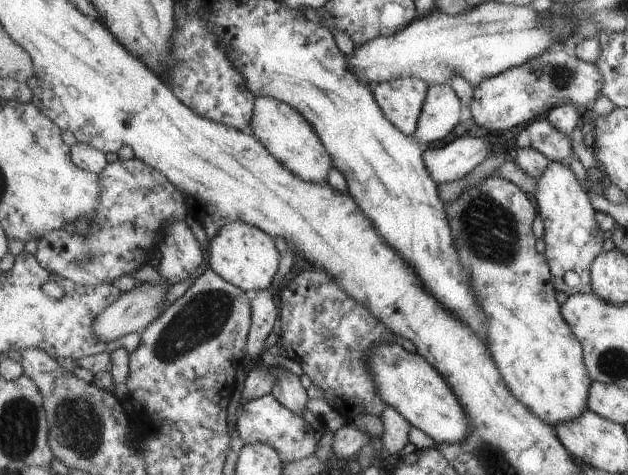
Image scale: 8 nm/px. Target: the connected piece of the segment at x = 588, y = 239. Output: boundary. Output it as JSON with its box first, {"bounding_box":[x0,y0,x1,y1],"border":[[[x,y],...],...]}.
{"bounding_box":[534,162,604,296],"border":[[[552,162],[542,177],[537,178],[538,189],[534,193],[534,201],[538,204],[539,216],[543,217],[545,223],[546,251],[544,255],[551,267],[552,275],[555,276],[555,288],[564,294],[571,296],[575,293],[585,291],[592,285],[591,267],[596,257],[604,249],[604,230],[596,223],[597,209],[592,205],[589,193],[576,179],[574,171],[560,162]]]}

